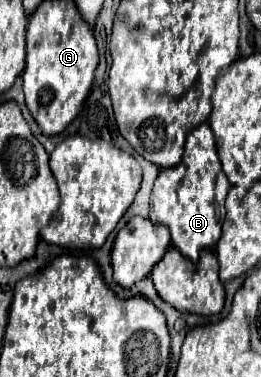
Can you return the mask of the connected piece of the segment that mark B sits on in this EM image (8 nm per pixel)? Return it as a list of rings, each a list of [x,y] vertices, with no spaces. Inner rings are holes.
[[[204,122],[188,134],[182,162],[174,168],[160,170],[158,178],[154,180],[150,198],[150,220],[168,226],[172,234],[172,244],[192,262],[198,262],[200,252],[216,246],[222,234],[222,222],[226,214],[224,200],[228,190],[230,182],[222,172],[212,130]]]

